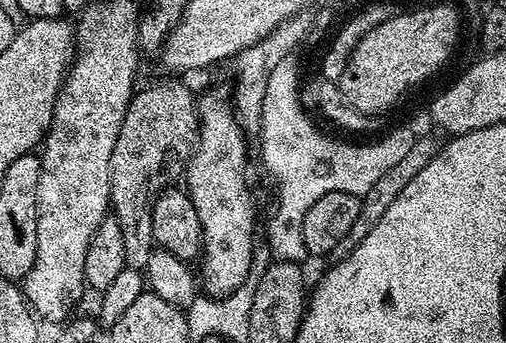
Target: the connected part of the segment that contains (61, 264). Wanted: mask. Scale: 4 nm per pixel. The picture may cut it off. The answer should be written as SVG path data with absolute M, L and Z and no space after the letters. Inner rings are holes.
M75 56L70 72L62 83L62 90L58 92L50 130L40 149L40 183L36 183L36 263L32 263L32 271L28 271L24 278L26 304L30 306L35 318L43 322L65 322L71 316L69 313L77 307L82 292L87 292L84 259L88 256L92 235L96 235L96 227L100 227L100 223L104 223L111 212L112 147L116 147L120 123L124 123L124 115L136 93L134 80L138 77L138 71L140 61L79 59Z

